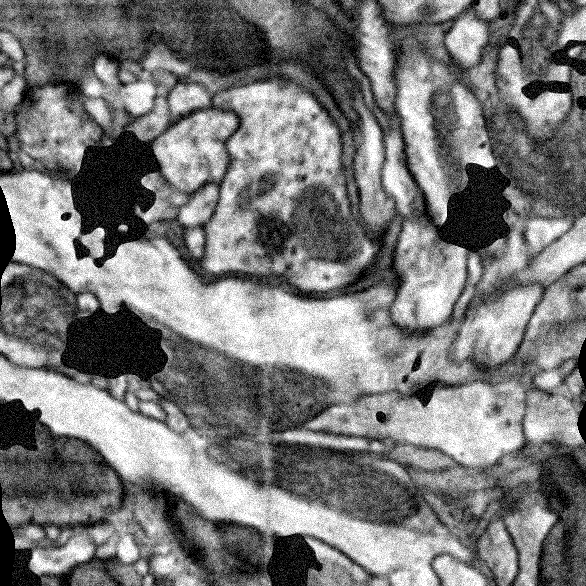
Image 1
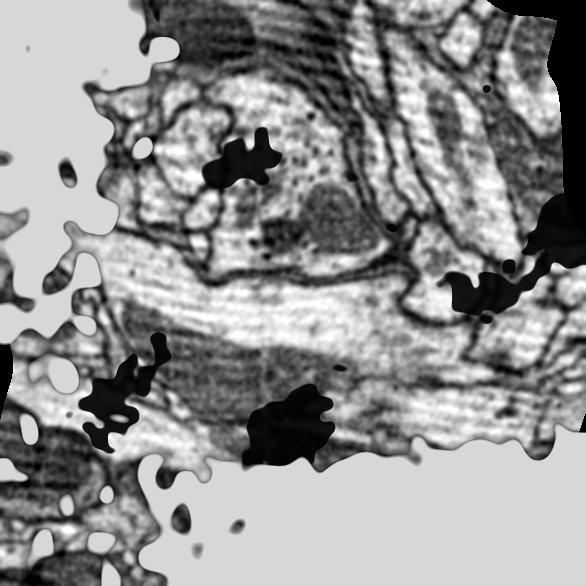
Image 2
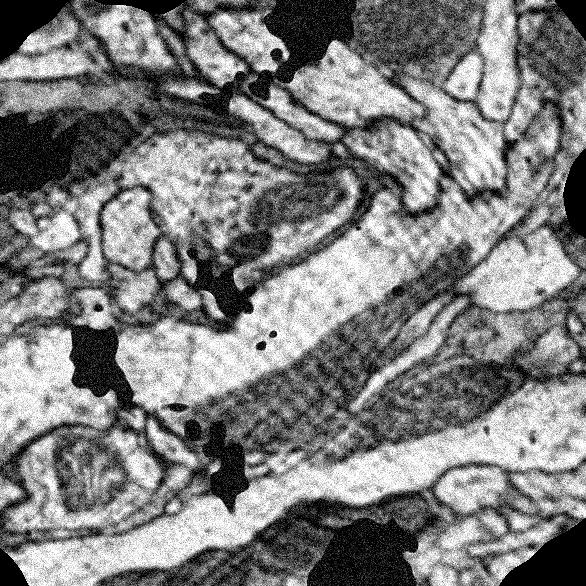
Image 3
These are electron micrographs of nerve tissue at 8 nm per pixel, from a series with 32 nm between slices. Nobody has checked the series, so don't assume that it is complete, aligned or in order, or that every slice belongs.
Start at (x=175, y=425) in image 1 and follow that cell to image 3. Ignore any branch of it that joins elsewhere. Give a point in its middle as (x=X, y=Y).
(x=279, y=463)

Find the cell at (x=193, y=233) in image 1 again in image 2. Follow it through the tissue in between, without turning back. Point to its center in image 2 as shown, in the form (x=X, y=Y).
(x=197, y=241)

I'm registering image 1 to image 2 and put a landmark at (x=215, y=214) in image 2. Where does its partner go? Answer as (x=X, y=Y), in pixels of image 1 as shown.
(x=211, y=207)

